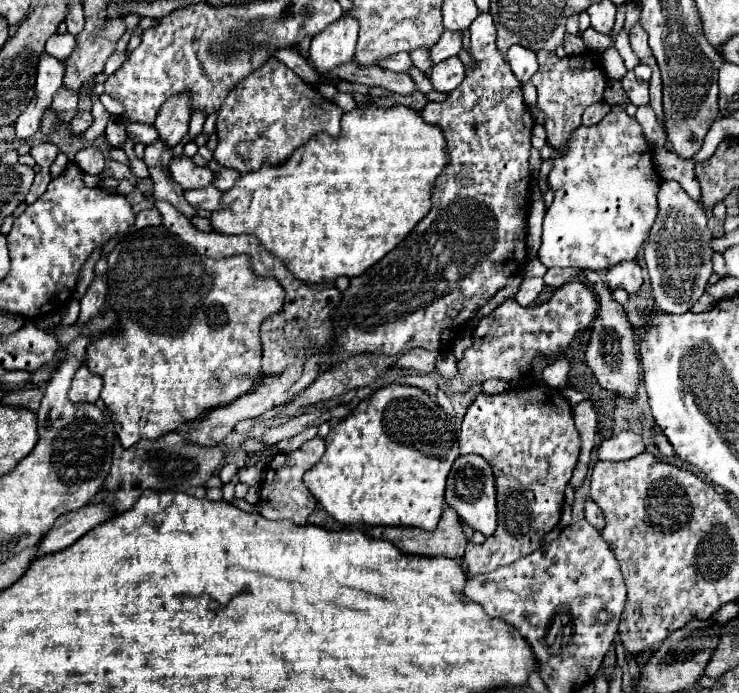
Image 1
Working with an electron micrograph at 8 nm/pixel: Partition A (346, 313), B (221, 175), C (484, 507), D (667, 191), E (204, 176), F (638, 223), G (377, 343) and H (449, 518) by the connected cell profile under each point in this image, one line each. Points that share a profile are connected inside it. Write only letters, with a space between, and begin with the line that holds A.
A G
B
C
D
E
F
H

